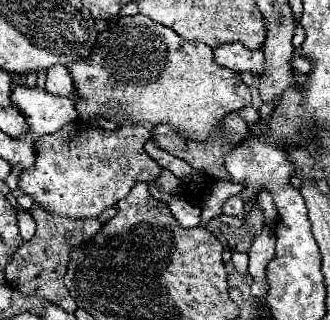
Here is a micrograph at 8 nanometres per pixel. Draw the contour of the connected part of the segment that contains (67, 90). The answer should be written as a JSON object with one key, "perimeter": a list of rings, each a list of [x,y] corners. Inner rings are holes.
{"perimeter":[[[57,65],[57,67],[49,69],[45,89],[47,89],[47,93],[51,93],[51,95],[59,95],[59,97],[75,99],[75,87],[73,87],[71,81],[73,81],[73,79],[71,79],[69,71],[67,71],[65,67]]]}

